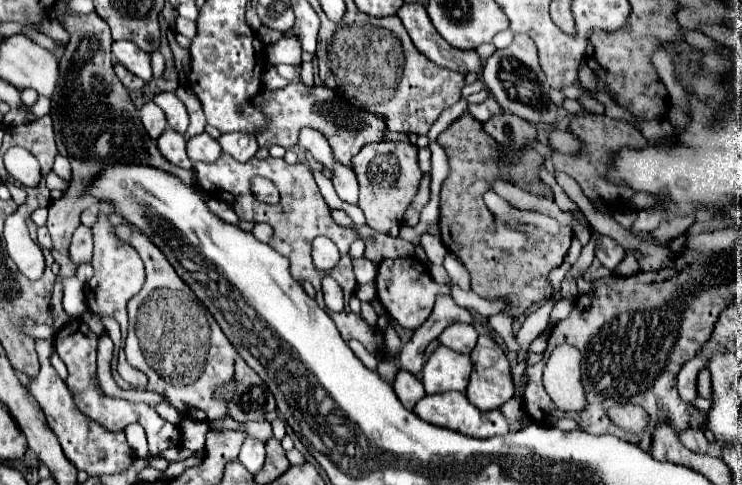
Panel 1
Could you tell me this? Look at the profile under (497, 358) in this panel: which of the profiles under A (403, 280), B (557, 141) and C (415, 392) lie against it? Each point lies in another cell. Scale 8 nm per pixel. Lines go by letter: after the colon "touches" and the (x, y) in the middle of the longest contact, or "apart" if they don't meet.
A: apart
B: apart
C: apart

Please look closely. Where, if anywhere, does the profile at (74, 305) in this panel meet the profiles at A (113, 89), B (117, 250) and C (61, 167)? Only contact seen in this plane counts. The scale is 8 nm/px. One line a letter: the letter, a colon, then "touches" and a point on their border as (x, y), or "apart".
A: touches (62, 296)
B: touches (84, 297)
C: apart

